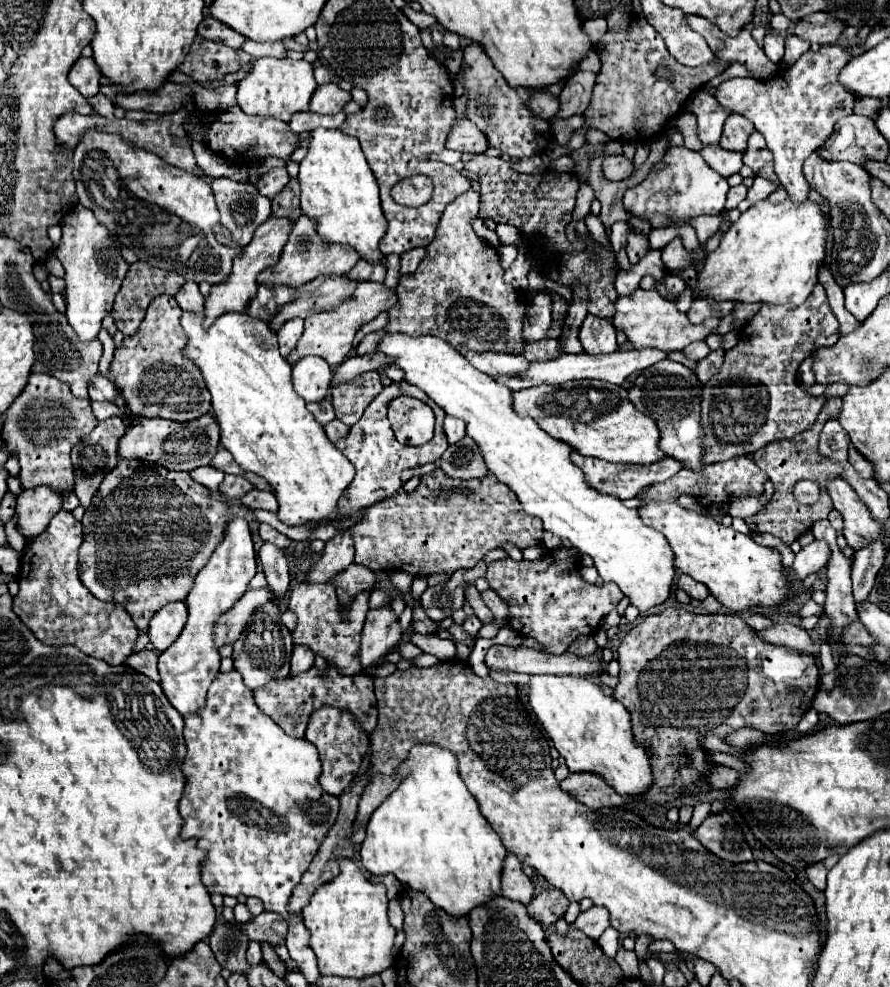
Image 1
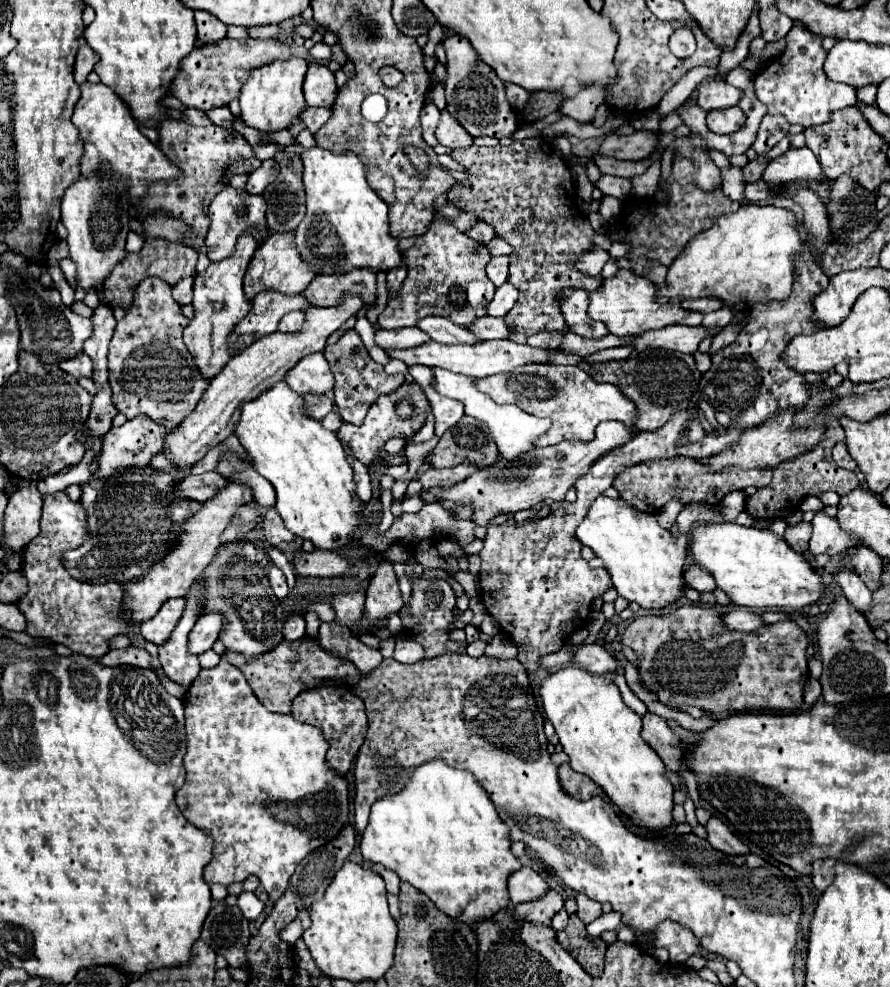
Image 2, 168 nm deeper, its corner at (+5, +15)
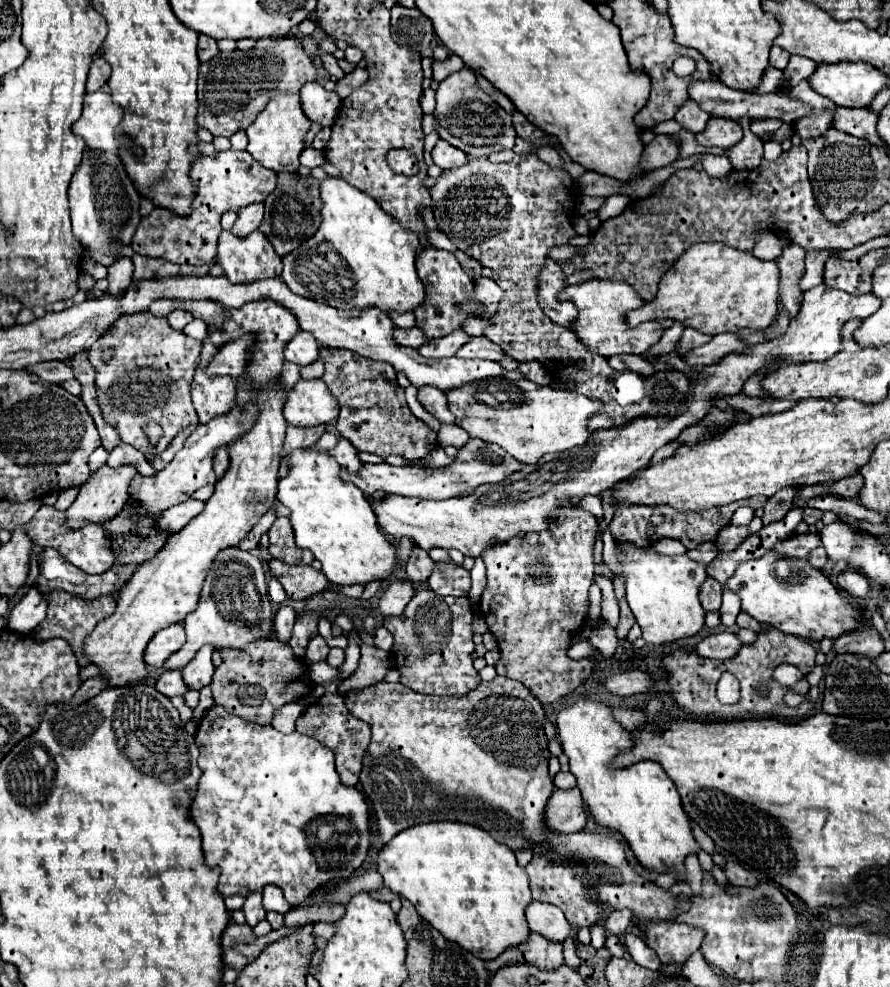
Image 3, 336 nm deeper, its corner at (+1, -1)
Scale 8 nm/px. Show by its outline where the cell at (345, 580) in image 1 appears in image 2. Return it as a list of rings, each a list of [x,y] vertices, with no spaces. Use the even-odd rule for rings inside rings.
[[[332,550],[296,552],[294,568],[300,576],[342,576],[350,570],[350,562]]]

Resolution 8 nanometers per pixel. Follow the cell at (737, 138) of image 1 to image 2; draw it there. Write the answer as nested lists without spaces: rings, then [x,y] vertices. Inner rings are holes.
[[[730,106],[724,110],[708,112],[708,128],[716,134],[730,134],[746,124],[744,110],[740,106]]]

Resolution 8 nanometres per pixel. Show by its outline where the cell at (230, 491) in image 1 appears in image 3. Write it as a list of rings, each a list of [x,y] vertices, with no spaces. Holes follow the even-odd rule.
[[[186,500],[178,506],[172,506],[168,510],[164,510],[156,522],[156,526],[160,526],[164,532],[170,532],[170,534],[176,534],[180,532],[194,516],[198,516],[200,512],[204,510],[204,502],[200,500]]]

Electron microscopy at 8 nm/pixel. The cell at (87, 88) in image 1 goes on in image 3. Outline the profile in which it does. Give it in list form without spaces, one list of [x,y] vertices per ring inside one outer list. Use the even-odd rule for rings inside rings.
[[[96,58],[96,60],[92,62],[92,68],[90,68],[90,74],[88,74],[86,90],[88,90],[88,92],[100,90],[100,88],[108,82],[108,76],[110,76],[110,64],[104,62],[102,58]]]

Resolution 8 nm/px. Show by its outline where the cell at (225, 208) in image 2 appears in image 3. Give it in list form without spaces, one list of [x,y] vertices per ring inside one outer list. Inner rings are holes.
[[[222,230],[218,238],[218,264],[226,270],[226,278],[236,284],[276,278],[282,272],[280,256],[276,256],[268,238],[258,230],[246,238]]]

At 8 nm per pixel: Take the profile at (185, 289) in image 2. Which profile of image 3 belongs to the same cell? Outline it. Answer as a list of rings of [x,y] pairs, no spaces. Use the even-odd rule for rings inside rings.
[[[174,310],[174,312],[170,312],[168,314],[168,324],[174,328],[174,330],[182,330],[188,322],[192,322],[194,318],[188,314],[188,312],[184,312],[184,310]]]

